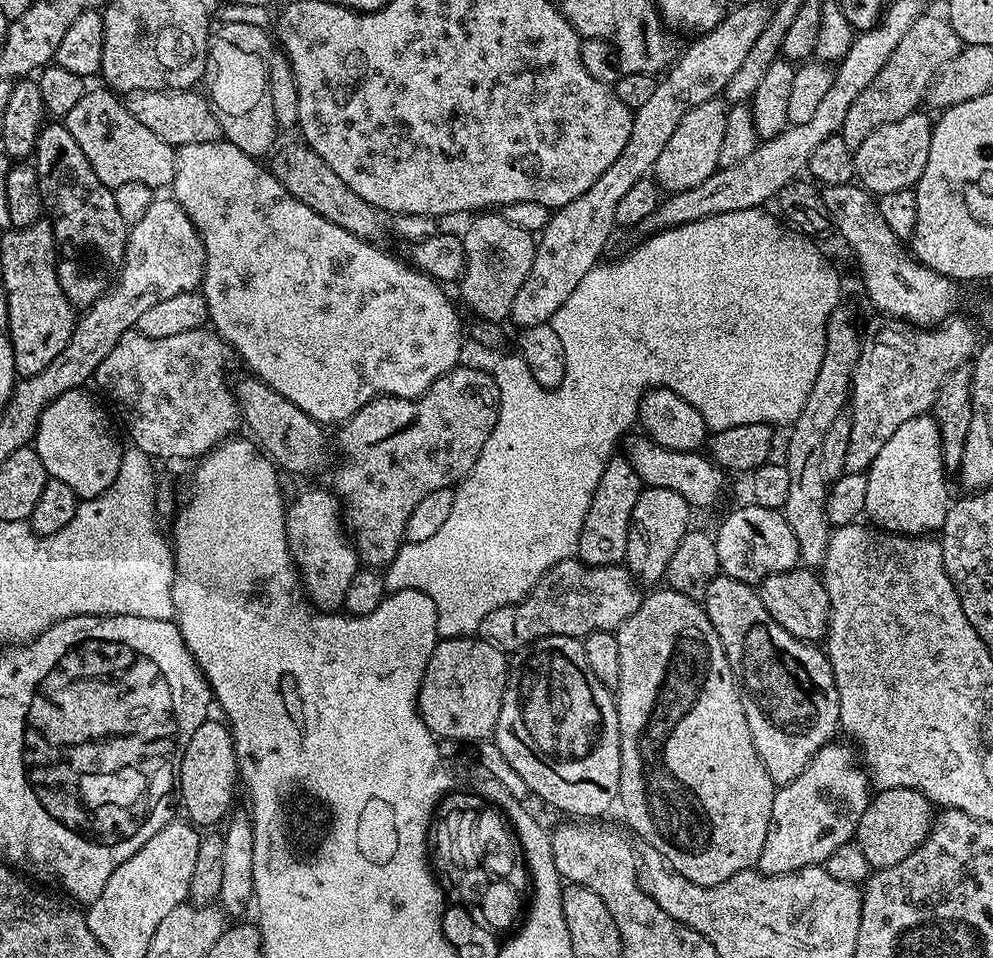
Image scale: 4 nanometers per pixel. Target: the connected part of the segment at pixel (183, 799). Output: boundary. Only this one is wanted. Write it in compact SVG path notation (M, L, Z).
M215 718L206 719L202 722L202 726L198 726L198 730L194 730L182 754L179 803L188 811L187 819L193 825L216 826L220 819L221 823L229 815L233 807L232 795L235 794L236 788L238 792L238 769L232 730L227 723L220 721L219 724Z

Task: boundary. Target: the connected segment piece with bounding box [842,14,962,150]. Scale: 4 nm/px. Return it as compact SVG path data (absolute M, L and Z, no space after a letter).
M943 15L920 16L914 26L906 30L902 42L898 42L898 46L890 54L886 66L878 70L878 78L874 78L874 82L870 82L866 90L862 90L858 98L854 98L854 104L846 113L846 122L842 129L846 146L855 150L862 146L862 142L866 142L866 138L870 138L874 130L878 130L878 126L898 122L917 111L921 107L920 103L925 103L932 79L960 53L961 47L962 41L958 34L954 34Z

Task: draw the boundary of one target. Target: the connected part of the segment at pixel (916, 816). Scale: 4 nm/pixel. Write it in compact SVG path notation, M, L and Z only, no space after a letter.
M882 788L869 799L866 814L862 814L862 822L858 822L854 843L862 846L862 855L866 857L866 862L870 862L873 870L898 866L902 858L910 858L910 854L922 846L932 828L933 819L932 801L918 790Z

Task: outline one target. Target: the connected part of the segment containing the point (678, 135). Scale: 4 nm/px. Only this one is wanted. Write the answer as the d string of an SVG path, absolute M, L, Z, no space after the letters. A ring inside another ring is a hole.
M717 98L710 102L702 102L702 106L694 106L682 122L674 129L674 134L666 141L662 154L658 154L658 162L654 169L654 179L665 193L681 192L706 182L710 174L720 167L718 150L722 146L722 137L726 135L726 104Z

